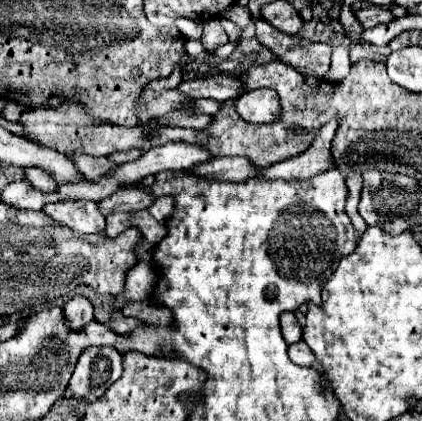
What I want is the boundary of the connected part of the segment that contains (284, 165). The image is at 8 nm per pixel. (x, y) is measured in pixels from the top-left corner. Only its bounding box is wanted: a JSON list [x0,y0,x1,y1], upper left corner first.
[261,119,339,179]

